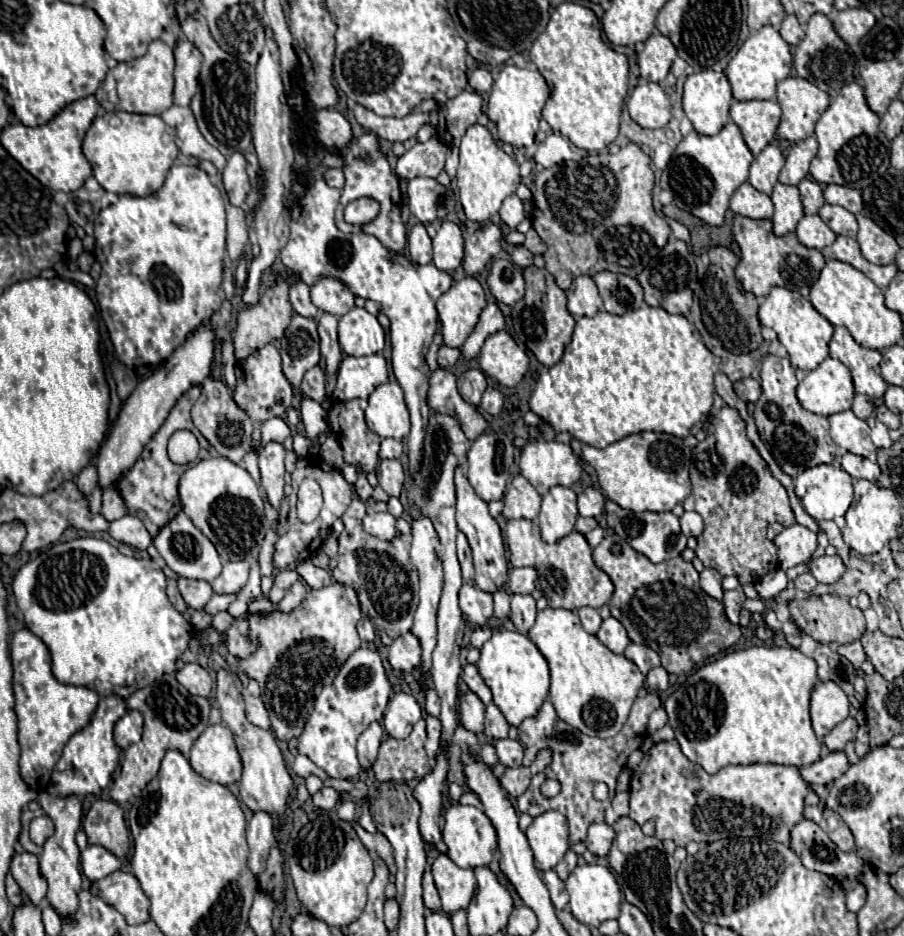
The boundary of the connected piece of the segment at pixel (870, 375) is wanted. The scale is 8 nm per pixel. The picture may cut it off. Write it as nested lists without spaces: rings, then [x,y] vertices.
[[[836,327],[830,341],[830,357],[840,359],[852,373],[856,393],[864,393],[872,399],[878,399],[886,391],[886,381],[878,373],[882,355],[874,349],[858,345],[848,329]]]

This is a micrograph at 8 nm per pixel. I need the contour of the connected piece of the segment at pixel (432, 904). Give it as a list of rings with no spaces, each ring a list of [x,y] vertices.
[[[430,867],[424,871],[424,905],[432,911],[440,911],[440,897],[438,897],[438,891],[434,887],[434,881],[432,881],[432,873],[430,873]]]

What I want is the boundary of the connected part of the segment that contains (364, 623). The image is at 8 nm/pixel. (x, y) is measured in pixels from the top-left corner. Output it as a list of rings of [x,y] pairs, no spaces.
[[[362,617],[362,619],[358,621],[356,627],[358,627],[358,635],[360,635],[362,641],[366,641],[366,643],[374,641],[374,637],[376,637],[376,629],[374,629],[374,625],[372,625],[366,617]]]

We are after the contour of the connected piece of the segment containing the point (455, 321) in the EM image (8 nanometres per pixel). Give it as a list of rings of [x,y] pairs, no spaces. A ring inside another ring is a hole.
[[[474,277],[456,281],[438,301],[438,321],[444,345],[462,347],[478,323],[480,313],[486,307],[486,293]]]

